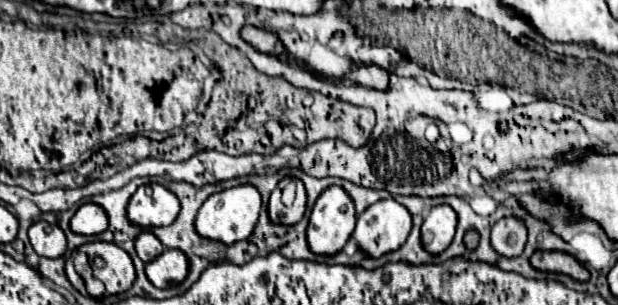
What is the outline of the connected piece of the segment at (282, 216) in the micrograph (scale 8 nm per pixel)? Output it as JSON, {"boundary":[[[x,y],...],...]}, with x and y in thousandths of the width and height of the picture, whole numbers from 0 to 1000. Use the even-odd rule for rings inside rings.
{"boundary":[[[460,580],[450,613],[443,620],[440,646],[437,646],[437,672],[434,672],[434,698],[440,711],[440,725],[456,731],[456,738],[476,738],[489,718],[492,692],[495,692],[495,613],[485,587],[479,587],[479,652],[472,666],[472,679],[463,679],[456,666],[456,620],[472,593],[472,580]]]}

